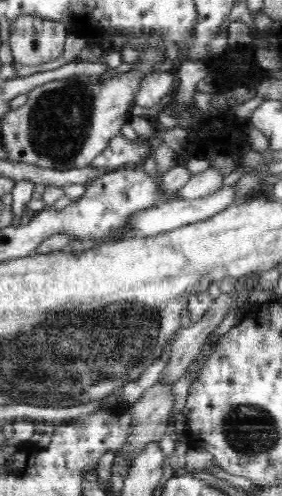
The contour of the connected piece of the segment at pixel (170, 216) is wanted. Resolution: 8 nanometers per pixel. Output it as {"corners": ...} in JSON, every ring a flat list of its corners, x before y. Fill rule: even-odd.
{"corners":[[221,186,221,188,217,189,214,193,196,199,166,199,162,203,158,203,157,206,141,210,140,213,132,219,132,232,128,237,153,236,159,232,169,232,174,228,182,227,183,224,194,223,198,220,209,218,233,204,235,202,234,199,236,199,236,188,234,188,234,186]]}

